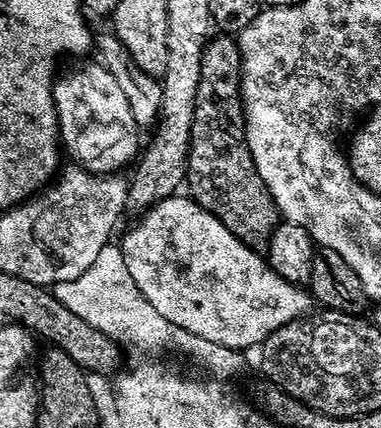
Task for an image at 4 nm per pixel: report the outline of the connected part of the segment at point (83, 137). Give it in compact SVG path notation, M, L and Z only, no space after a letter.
M98 61L71 67L52 82L51 92L55 112L59 118L59 138L64 152L72 155L74 162L95 175L119 173L127 162L141 151L141 129L133 121L129 100L117 85L117 77L109 73Z

